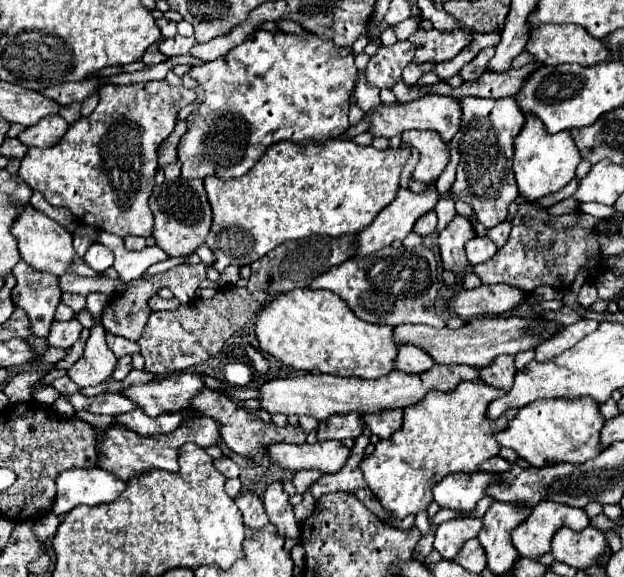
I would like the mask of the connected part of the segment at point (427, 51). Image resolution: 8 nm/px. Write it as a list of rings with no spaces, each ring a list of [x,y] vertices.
[[[425,30],[425,34],[417,34],[415,40],[411,40],[417,46],[414,62],[445,62],[455,58],[469,42],[473,40],[471,34],[465,30]]]

